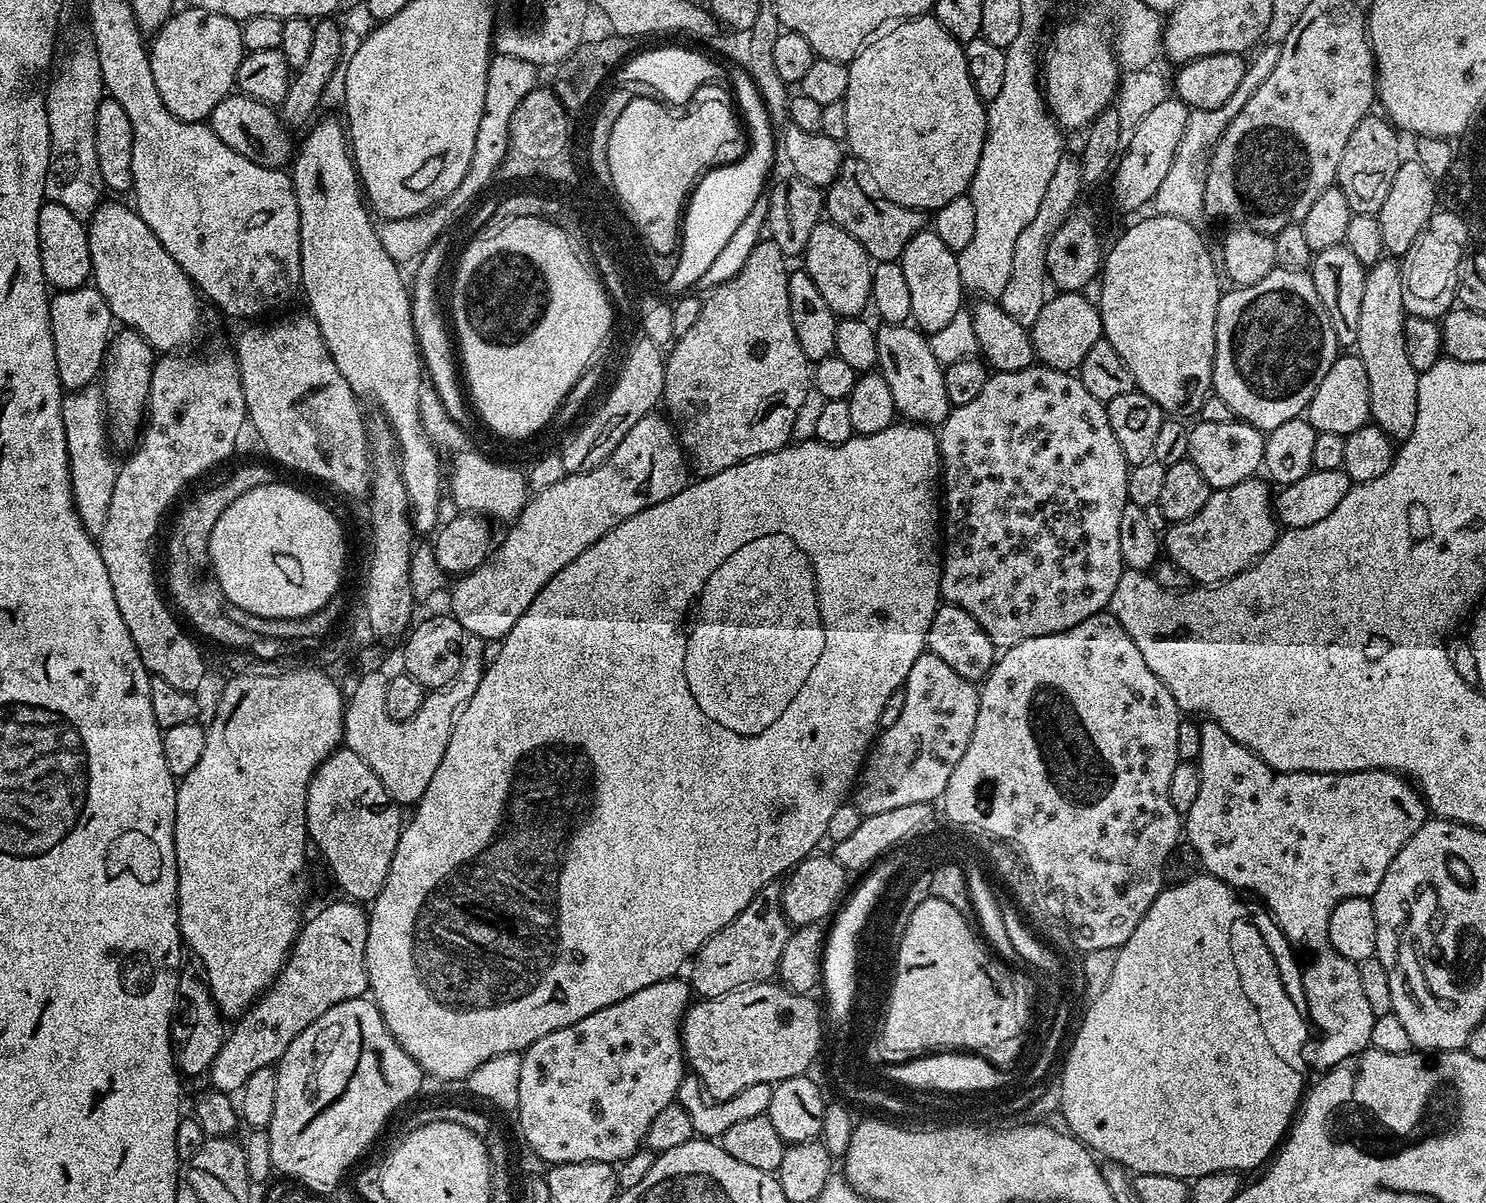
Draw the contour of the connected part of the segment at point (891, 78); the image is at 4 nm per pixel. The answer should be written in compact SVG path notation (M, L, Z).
M925 14L897 23L880 35L869 39L868 43L860 49L859 54L848 64L848 85L846 86L846 94L843 99L844 109L846 110L846 134L848 135L846 144L850 152L850 147L852 147L851 155L859 160L863 167L870 170L879 195L885 196L887 200L898 202L907 208L935 210L946 206L946 202L950 202L950 198L963 196L971 189L974 170L978 166L978 158L982 154L982 142L988 129L986 104L985 101L978 98L978 94L970 82L970 74L966 70L966 58L964 57L961 41L954 39L936 21L935 15Z

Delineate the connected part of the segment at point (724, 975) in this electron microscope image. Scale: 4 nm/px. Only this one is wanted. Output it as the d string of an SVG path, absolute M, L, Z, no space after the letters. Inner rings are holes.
M779 883L767 884L718 934L714 934L700 951L692 957L692 980L690 988L697 997L711 998L725 996L728 992L737 992L750 984L763 984L777 975L782 946L790 931L788 919L784 917L782 907L782 888Z

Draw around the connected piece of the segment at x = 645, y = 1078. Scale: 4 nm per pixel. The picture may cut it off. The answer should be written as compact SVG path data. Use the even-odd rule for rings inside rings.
M680 978L654 982L654 986L646 986L646 990L638 990L638 994L630 994L630 998L614 1002L586 1018L582 1022L574 1022L562 1030L554 1030L546 1034L546 1038L538 1038L529 1048L525 1048L520 1056L520 1073L518 1074L518 1106L515 1115L520 1116L520 1132L524 1135L523 1143L531 1148L545 1165L569 1164L570 1162L606 1162L616 1166L627 1156L633 1156L647 1137L650 1122L666 1110L668 1104L677 1099L680 1083L686 1075L684 1046L680 1042L680 1026L685 1012L690 1007L690 988Z

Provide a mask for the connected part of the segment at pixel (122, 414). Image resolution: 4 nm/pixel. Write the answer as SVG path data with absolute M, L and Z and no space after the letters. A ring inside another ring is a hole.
M120 330L111 341L107 359L102 372L102 399L106 405L106 424L110 429L110 440L115 447L117 444L120 448L131 449L137 443L138 430L143 429L146 423L148 395L152 390L154 349L136 332Z

